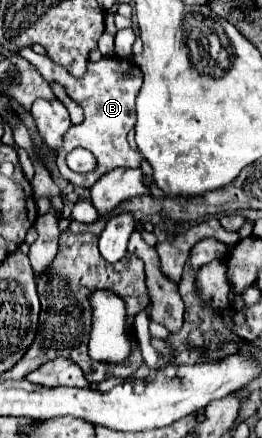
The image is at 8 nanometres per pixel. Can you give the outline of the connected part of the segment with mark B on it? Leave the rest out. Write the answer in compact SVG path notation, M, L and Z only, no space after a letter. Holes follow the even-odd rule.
M30 48L20 50L20 56L24 56L28 62L32 62L48 82L62 84L66 94L84 108L84 114L86 114L84 122L78 126L70 126L70 130L62 138L64 140L62 146L58 148L58 170L60 170L62 178L72 182L76 188L90 188L102 174L106 174L114 168L120 168L120 166L140 168L140 162L144 156L138 150L132 150L126 140L128 132L136 124L134 100L136 100L136 94L142 86L142 72L134 62L128 62L126 58L118 58L118 56L100 58L98 62L88 62L86 74L82 78L74 78L66 68L56 66L48 56L40 56L36 52L30 52ZM76 146L82 146L96 156L98 168L94 172L76 174L66 166L66 156Z

